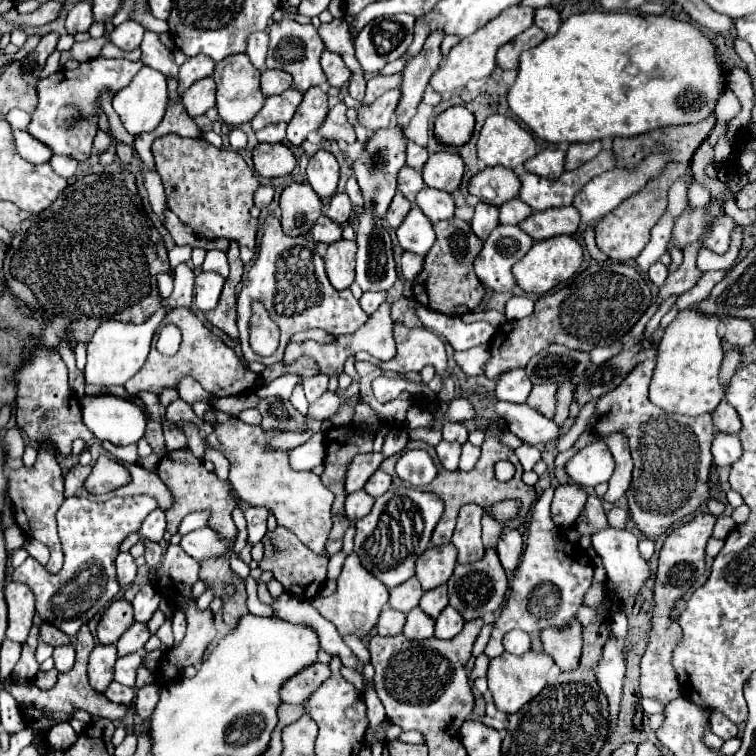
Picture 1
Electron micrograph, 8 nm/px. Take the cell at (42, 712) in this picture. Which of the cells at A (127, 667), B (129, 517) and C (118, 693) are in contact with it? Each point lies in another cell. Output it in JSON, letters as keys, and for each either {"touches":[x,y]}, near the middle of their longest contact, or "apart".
{"A":"apart","B":{"touches":[78,631]},"C":{"touches":[115,701]}}

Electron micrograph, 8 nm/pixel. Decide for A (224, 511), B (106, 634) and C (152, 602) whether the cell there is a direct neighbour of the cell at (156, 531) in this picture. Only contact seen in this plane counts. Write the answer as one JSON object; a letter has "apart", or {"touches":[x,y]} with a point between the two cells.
{"A":{"touches":[165,520]},"B":"apart","C":"apart"}

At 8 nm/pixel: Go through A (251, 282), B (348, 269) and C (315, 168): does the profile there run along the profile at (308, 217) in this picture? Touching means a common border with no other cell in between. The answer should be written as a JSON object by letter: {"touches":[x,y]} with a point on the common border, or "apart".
{"A":{"touches":[287,233]},"B":"apart","C":{"touches":[312,188]}}

